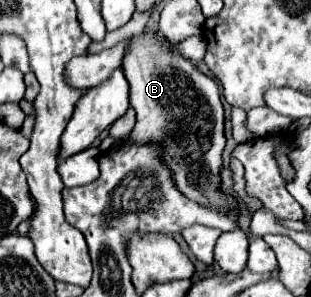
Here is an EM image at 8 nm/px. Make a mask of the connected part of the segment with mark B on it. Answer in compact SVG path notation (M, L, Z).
M159 33L139 35L129 45L123 73L131 87L131 107L137 111L137 125L129 137L141 145L159 143L177 189L199 205L221 209L227 205L227 199L219 193L221 153L225 149L219 89L213 79L199 73L181 55L175 55L171 47Z

